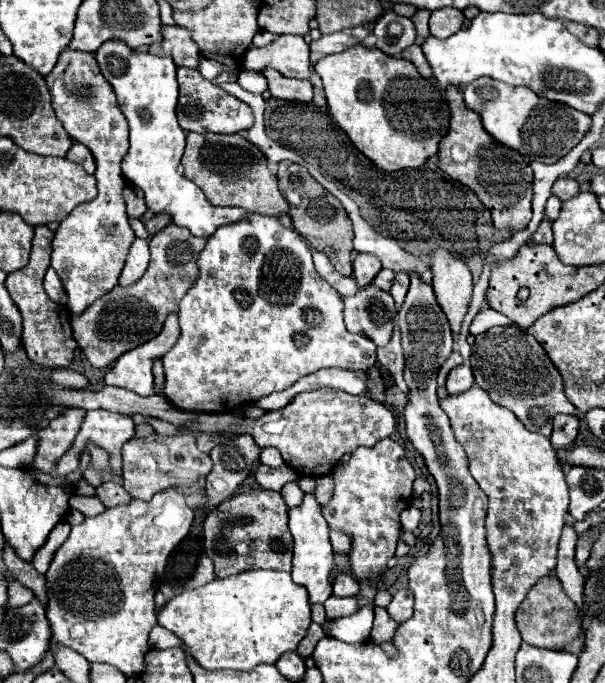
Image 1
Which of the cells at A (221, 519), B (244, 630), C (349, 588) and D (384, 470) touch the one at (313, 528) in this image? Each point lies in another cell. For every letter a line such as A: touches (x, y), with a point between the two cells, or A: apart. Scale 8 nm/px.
A: touches (292, 539)
B: touches (299, 583)
C: touches (332, 583)
D: touches (325, 519)

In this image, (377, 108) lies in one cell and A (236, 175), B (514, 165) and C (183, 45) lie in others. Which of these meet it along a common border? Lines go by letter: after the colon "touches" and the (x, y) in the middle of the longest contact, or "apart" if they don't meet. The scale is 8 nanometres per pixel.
A: apart
B: touches (449, 121)
C: apart

